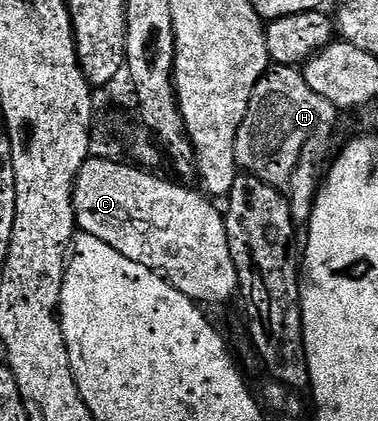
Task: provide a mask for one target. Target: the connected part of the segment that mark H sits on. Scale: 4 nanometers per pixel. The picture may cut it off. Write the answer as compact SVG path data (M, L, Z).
M273 65L261 78L250 96L250 108L238 128L236 137L236 165L245 174L252 174L266 184L270 184L290 204L292 219L298 224L307 224L312 215L312 204L316 200L318 183L322 178L324 157L336 130L338 111L326 96L318 96L310 84L306 84L303 73L291 66Z

